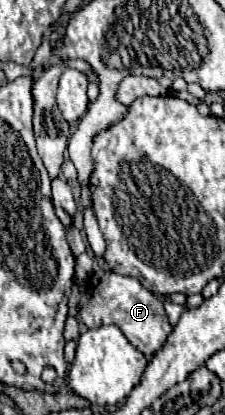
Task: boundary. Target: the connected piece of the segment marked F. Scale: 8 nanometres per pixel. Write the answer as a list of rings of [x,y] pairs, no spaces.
[[[99,270],[93,276],[93,286],[91,286],[89,302],[81,302],[79,316],[93,320],[93,326],[115,324],[125,334],[125,338],[135,348],[139,348],[147,358],[151,358],[157,350],[163,348],[167,336],[173,330],[171,324],[167,322],[161,296],[155,296],[153,292],[143,288],[139,284],[139,280],[135,280],[131,276],[115,274],[111,270],[107,270],[107,272]]]

